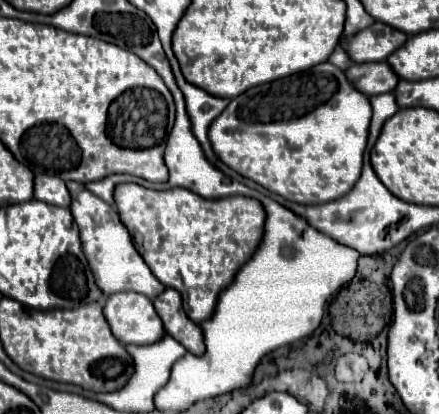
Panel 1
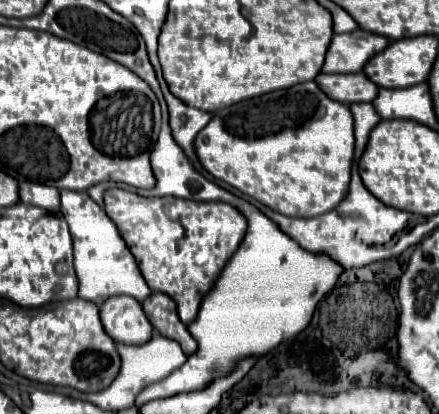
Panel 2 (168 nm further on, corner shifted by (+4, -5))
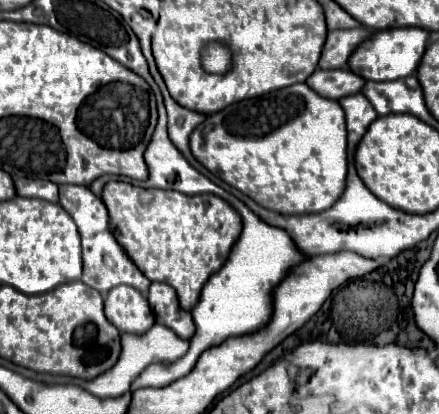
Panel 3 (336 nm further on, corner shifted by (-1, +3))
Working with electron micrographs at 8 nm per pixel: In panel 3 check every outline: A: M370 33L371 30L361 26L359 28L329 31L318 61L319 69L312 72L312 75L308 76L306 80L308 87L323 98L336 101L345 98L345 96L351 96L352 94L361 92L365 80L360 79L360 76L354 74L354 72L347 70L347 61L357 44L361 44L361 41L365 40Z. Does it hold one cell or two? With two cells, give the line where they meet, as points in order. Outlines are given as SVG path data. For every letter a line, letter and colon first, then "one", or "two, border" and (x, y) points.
A: two, border (346, 67), (332, 68), (319, 69)

